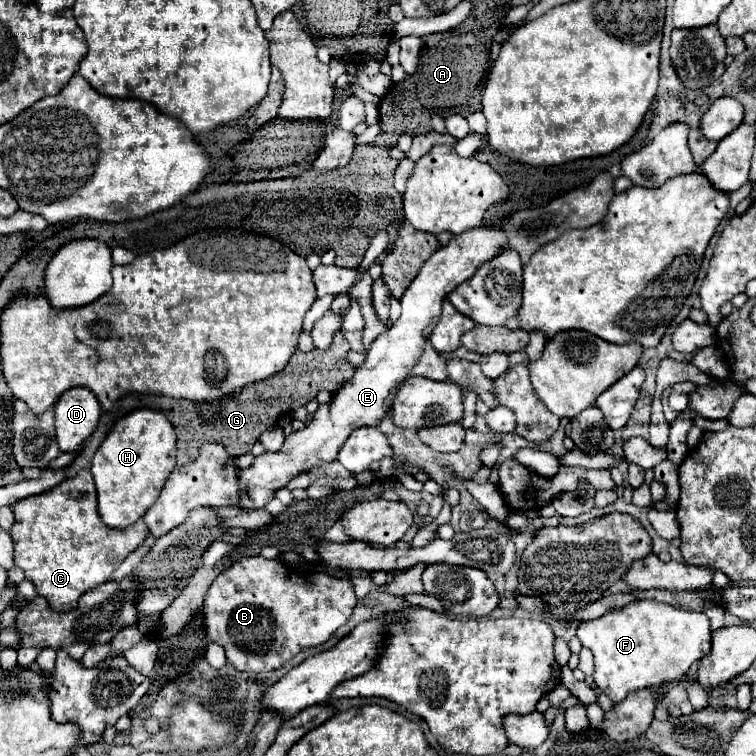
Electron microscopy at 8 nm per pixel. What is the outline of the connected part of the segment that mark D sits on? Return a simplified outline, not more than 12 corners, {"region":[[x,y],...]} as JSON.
{"region":[[83,386],[55,404],[57,444],[77,450],[101,416],[95,394]]}

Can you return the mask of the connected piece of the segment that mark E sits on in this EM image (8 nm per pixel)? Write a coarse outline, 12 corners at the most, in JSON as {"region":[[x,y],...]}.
{"region":[[501,222],[441,246],[399,320],[303,430],[239,480],[263,508],[299,472],[377,426],[419,362],[443,298],[507,246]]}

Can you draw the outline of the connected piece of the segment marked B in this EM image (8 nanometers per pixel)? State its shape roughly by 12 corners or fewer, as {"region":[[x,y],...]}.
{"region":[[249,556],[207,634],[241,672],[281,668],[351,618],[351,576]]}

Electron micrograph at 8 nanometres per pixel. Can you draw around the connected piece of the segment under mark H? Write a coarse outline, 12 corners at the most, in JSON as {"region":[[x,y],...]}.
{"region":[[165,414],[123,416],[91,474],[109,528],[135,524],[175,468]]}

